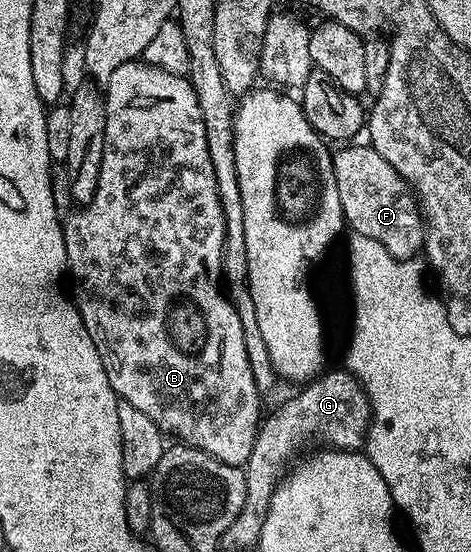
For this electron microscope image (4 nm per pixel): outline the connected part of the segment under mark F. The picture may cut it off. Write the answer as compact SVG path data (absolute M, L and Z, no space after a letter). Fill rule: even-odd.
M348 144L345 150L332 154L332 171L338 184L338 200L342 200L342 212L347 229L352 234L370 236L390 256L401 260L408 260L412 254L421 249L424 244L426 229L421 211L414 201L413 195L406 192L406 183L396 169L371 144L354 146ZM405 190L405 194L404 194Z

